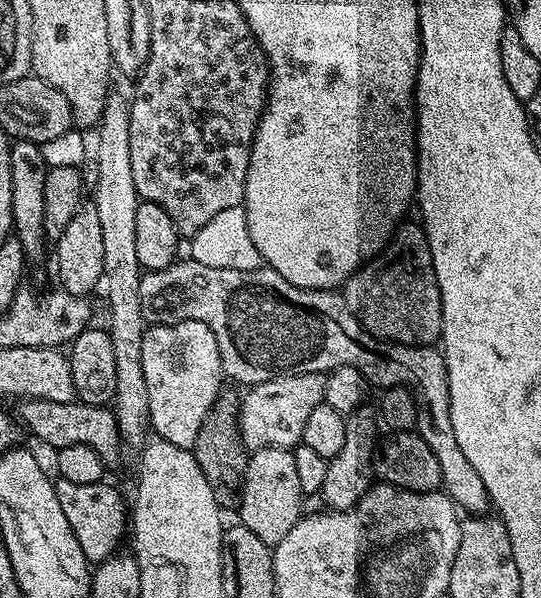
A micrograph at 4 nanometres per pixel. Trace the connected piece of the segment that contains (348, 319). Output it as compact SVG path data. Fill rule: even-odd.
M178 259L166 269L142 272L139 283L139 307L143 319L149 325L174 325L184 321L207 323L215 343L219 343L221 367L226 378L238 381L244 387L252 387L270 381L276 377L286 377L296 373L326 374L330 369L346 365L355 367L365 376L370 386L377 385L378 390L404 385L417 399L417 424L415 431L431 447L435 460L439 463L441 483L444 492L458 510L469 515L485 515L490 512L491 502L479 471L471 467L463 447L455 440L455 431L451 427L451 395L447 383L445 354L433 345L401 345L398 341L386 341L368 333L347 307L344 296L332 289L304 289L287 283L283 275L274 269L262 267L251 271L238 269L220 269L207 267L192 259Z

